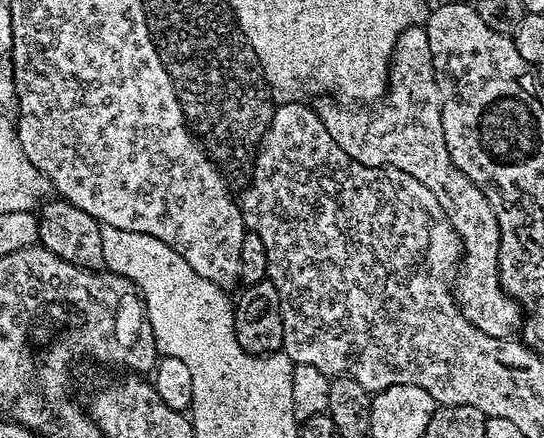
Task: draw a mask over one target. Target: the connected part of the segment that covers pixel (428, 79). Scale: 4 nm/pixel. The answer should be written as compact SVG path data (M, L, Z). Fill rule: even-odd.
M417 24L400 33L392 53L392 65L388 67L386 100L373 106L360 104L355 108L328 96L317 102L320 103L315 103L314 109L326 132L330 132L334 144L338 144L350 160L358 160L363 166L401 170L434 192L434 200L438 200L462 247L456 282L454 278L450 286L460 315L474 324L478 332L486 332L486 336L511 339L522 325L522 311L500 287L498 220L486 196L482 196L480 189L456 167L446 148L444 95L438 88L427 29Z

